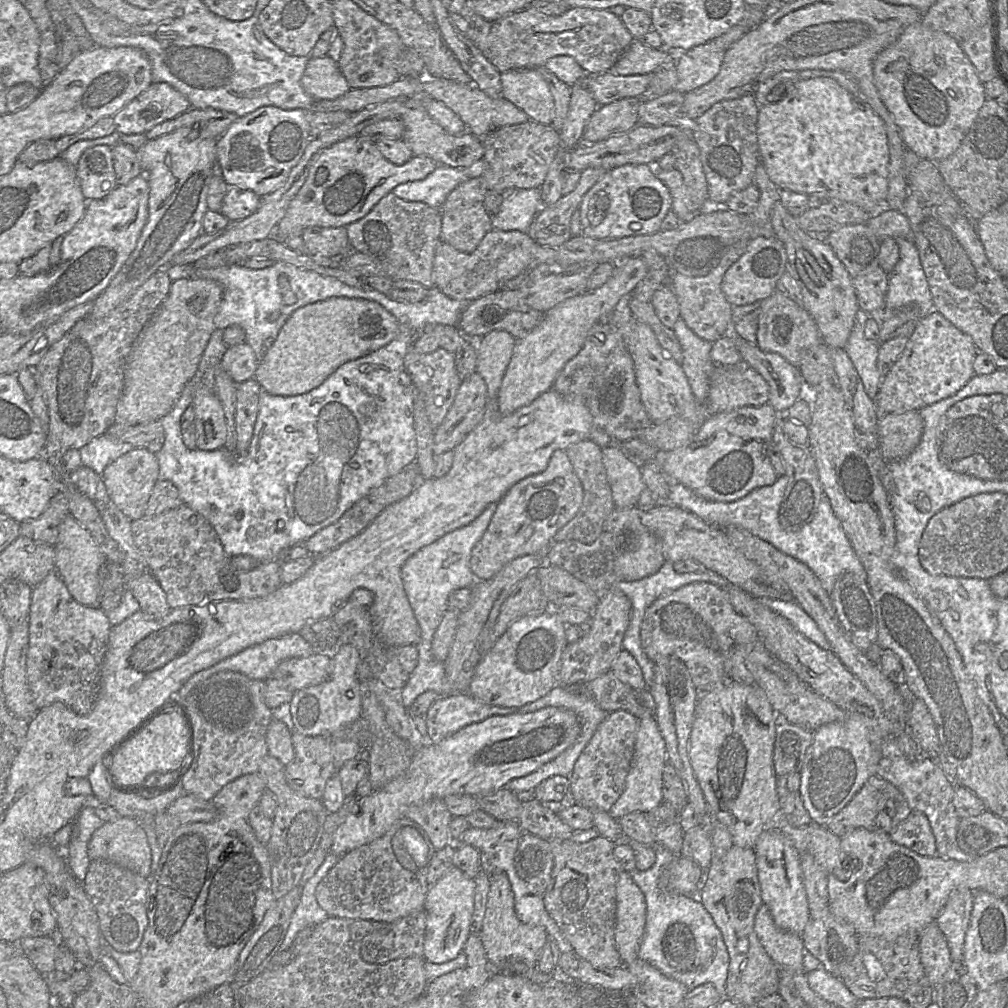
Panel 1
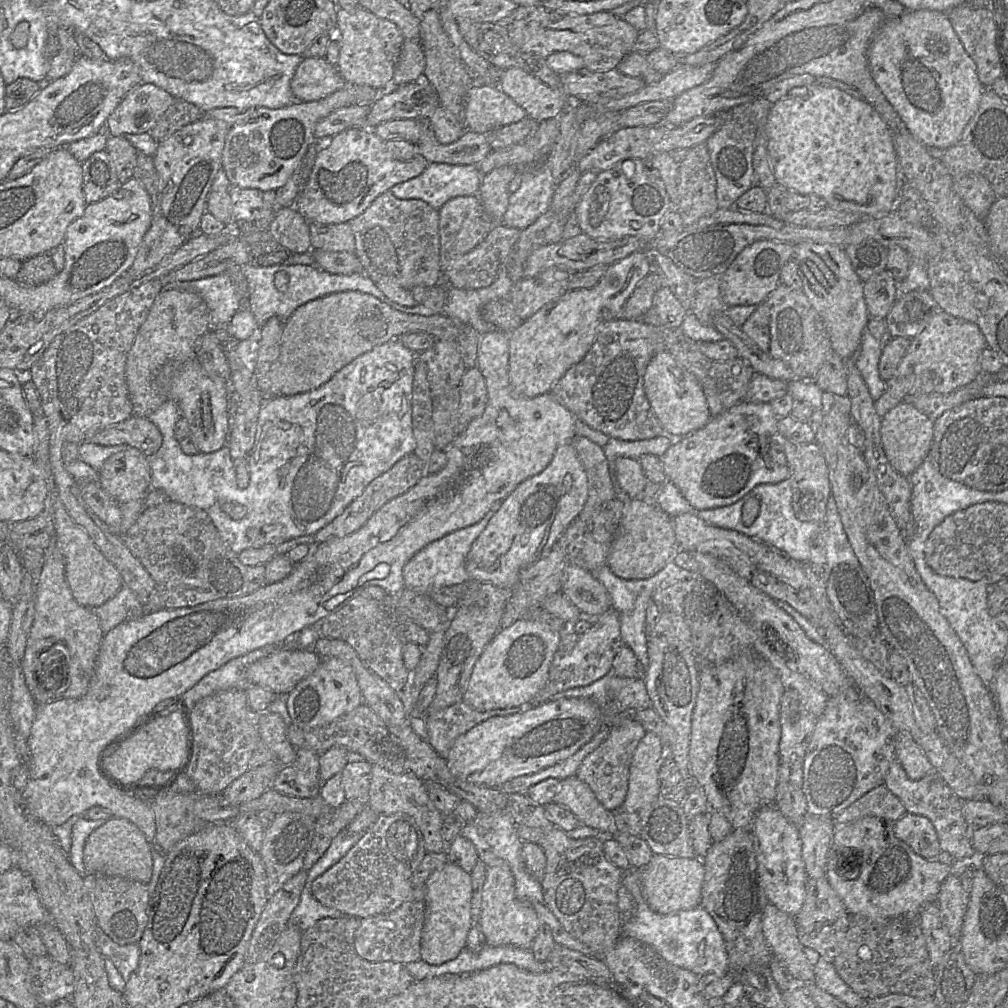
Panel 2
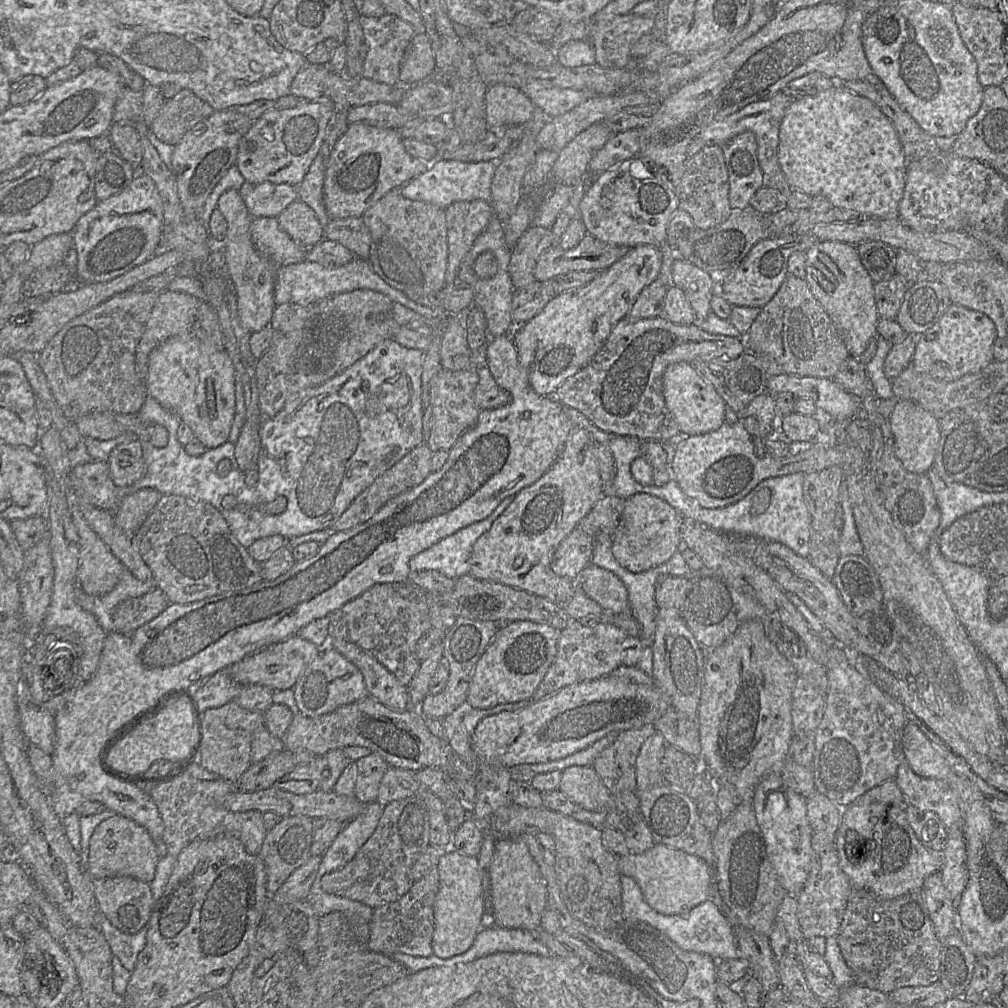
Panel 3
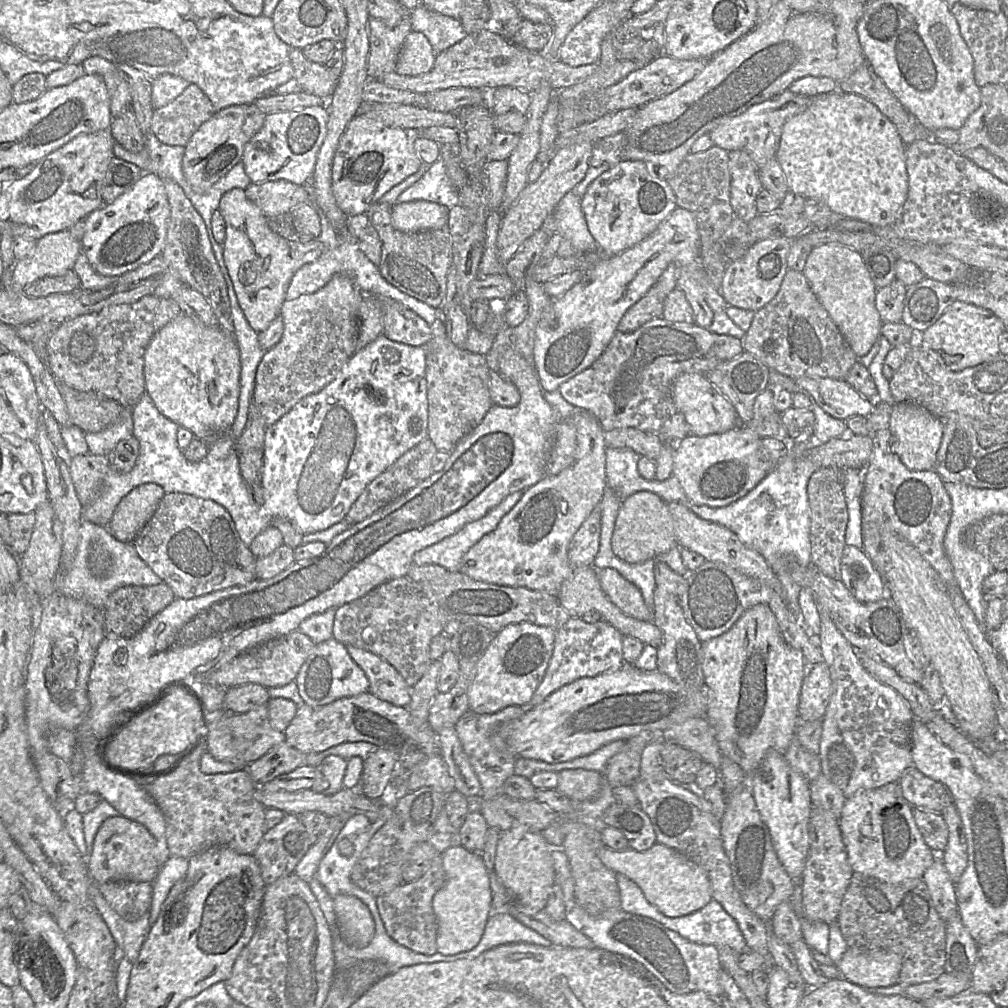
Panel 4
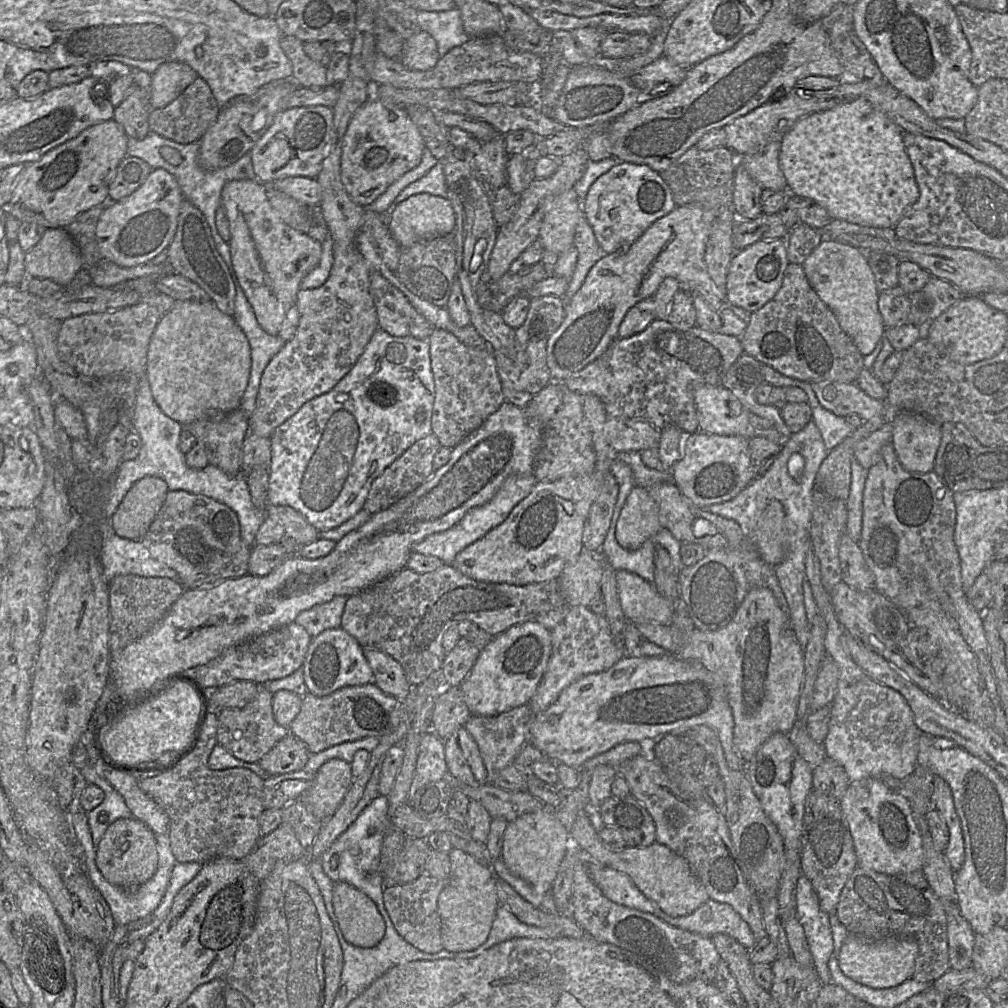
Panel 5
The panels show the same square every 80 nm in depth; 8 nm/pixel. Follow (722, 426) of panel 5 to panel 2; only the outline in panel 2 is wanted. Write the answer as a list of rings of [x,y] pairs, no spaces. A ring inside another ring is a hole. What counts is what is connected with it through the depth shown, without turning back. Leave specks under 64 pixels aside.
[[[666,351],[657,352],[650,360],[644,375],[644,391],[665,435],[684,437],[704,427],[712,418],[700,383]]]

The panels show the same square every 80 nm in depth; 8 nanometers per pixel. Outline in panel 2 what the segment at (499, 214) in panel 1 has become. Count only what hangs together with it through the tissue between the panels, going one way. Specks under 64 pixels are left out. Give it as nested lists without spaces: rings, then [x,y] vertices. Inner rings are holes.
[[[546,158],[535,168],[523,173],[520,187],[509,197],[507,210],[500,223],[523,230],[547,212],[556,189]]]

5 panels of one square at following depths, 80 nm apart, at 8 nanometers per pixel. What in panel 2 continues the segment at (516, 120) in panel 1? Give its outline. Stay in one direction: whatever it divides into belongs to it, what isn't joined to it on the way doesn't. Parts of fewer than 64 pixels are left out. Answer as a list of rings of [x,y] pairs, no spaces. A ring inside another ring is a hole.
[[[497,85],[472,87],[466,95],[465,130],[487,134],[526,117],[526,111]]]

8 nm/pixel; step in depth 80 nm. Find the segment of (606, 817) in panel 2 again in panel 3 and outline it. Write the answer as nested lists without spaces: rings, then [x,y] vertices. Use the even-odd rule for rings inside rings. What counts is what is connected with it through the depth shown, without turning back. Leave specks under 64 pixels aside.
[[[574,766],[561,772],[558,791],[578,808],[602,812],[613,809],[613,796],[591,766]]]

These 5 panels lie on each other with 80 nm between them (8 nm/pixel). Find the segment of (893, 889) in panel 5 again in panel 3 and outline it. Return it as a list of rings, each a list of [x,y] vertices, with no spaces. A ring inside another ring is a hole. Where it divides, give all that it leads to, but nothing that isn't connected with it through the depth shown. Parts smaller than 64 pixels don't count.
[[[851,888],[837,941],[854,975],[861,972],[870,974],[872,989],[890,993],[903,987],[929,986],[939,979],[942,943],[937,939],[929,918],[922,888],[893,899],[882,899],[863,888]]]

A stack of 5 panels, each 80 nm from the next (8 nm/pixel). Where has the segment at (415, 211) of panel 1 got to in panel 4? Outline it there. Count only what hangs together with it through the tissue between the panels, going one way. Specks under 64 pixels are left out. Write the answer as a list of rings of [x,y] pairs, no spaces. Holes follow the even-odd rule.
[[[380,202],[366,213],[382,241],[378,264],[383,278],[401,292],[434,308],[443,304],[447,293],[447,274],[453,263],[453,241],[449,225],[417,232],[402,232],[392,223],[394,205]]]

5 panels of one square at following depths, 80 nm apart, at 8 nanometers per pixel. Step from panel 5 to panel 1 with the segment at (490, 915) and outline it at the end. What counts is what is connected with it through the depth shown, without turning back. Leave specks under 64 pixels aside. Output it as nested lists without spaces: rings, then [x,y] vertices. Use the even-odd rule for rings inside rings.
[[[451,868],[442,878],[429,887],[424,911],[426,914],[423,958],[430,963],[442,964],[458,956],[470,933],[473,910],[474,880],[459,869]]]

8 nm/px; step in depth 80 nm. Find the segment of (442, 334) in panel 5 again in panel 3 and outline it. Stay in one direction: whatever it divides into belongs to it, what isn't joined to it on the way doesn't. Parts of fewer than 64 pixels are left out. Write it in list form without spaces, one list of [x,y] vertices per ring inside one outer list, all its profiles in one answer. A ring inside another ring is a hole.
[[[478,368],[461,371],[441,369],[430,382],[430,406],[433,414],[428,446],[433,450],[450,450],[460,436],[477,422],[480,409],[475,404],[475,388],[479,380]]]

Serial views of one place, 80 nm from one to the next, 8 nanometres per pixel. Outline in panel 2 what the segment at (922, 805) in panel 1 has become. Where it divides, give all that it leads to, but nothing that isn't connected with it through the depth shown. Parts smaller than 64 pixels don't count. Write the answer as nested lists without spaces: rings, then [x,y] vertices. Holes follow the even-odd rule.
[[[893,760],[883,783],[904,805],[906,812],[925,816],[934,825],[941,853],[937,859],[941,862],[951,863],[956,860],[970,858],[974,849],[970,842],[970,830],[963,814],[963,800],[959,798],[941,775],[932,771],[921,779],[912,780],[908,777],[899,760]]]

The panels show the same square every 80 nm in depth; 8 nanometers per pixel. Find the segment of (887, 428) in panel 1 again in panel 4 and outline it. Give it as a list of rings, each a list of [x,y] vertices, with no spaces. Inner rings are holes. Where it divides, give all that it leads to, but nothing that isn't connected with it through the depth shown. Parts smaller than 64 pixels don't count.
[[[893,403],[889,430],[893,437],[893,451],[908,469],[912,471],[934,469],[937,451],[942,439],[942,420],[917,404]]]

